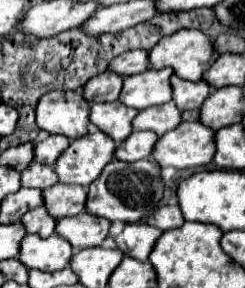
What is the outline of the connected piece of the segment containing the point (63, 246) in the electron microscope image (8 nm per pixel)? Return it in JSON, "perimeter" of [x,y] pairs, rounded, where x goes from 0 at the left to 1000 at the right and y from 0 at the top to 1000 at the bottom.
{"perimeter":[[[106,813],[82,854],[82,910],[106,931],[155,931],[180,944],[229,944],[286,917],[294,854],[278,833],[212,813],[204,826],[163,826],[147,813]]]}

